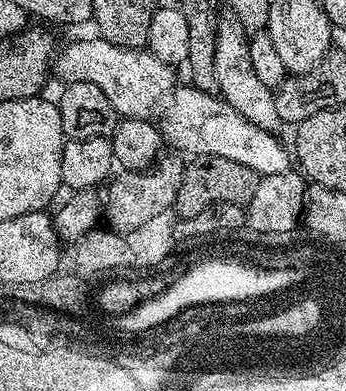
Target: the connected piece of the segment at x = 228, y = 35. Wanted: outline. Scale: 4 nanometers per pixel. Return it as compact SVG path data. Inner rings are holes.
M220 16L216 27L215 57L216 86L223 100L229 103L229 107L233 107L233 111L245 115L249 123L278 134L279 128L284 128L285 122L281 119L281 115L277 115L275 93L269 87L265 87L261 79L257 79L257 74L253 71L253 63L249 59L249 34L233 16Z

